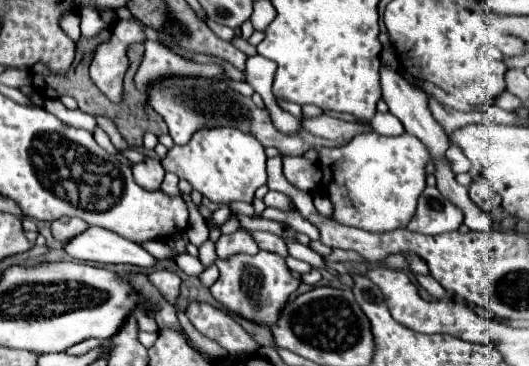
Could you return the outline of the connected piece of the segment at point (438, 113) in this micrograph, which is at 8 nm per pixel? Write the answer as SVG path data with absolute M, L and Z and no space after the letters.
M427 92L427 96L429 96L429 110L431 110L433 118L445 128L447 134L451 134L451 132L457 130L457 128L483 122L481 112L467 112L467 114L465 114L465 112L457 112L457 110L453 110L453 108L449 108L449 106L439 104L439 102L433 98L433 94Z

